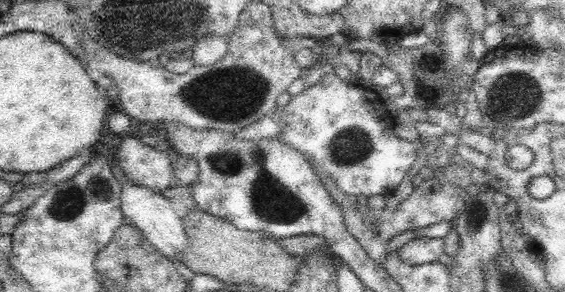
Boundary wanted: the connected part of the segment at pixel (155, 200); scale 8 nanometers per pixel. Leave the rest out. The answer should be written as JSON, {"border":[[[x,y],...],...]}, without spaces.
{"border":[[[123,176],[122,179],[124,180],[121,181],[120,208],[125,220],[131,221],[131,224],[141,231],[149,244],[163,256],[173,258],[173,262],[179,260],[181,252],[187,244],[187,233],[185,233],[183,219],[175,213],[175,210],[171,207],[171,202],[161,193],[153,193],[153,190],[133,183],[132,180],[127,179],[127,176]]]}

